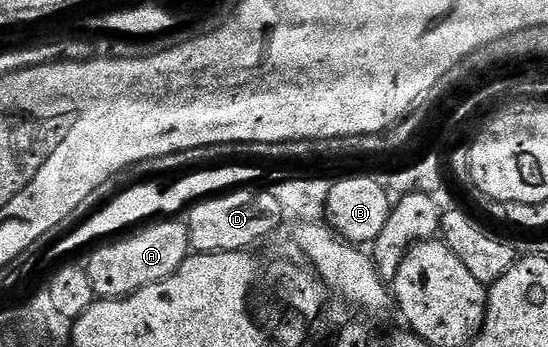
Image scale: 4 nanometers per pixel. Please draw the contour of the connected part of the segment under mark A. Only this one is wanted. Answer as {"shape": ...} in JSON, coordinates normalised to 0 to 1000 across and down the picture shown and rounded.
{"shape":[[[316,634],[268,651],[230,692],[179,715],[179,726],[161,735],[157,775],[177,862],[232,859],[235,847],[308,801],[343,746],[345,729],[343,654],[334,637]]]}

